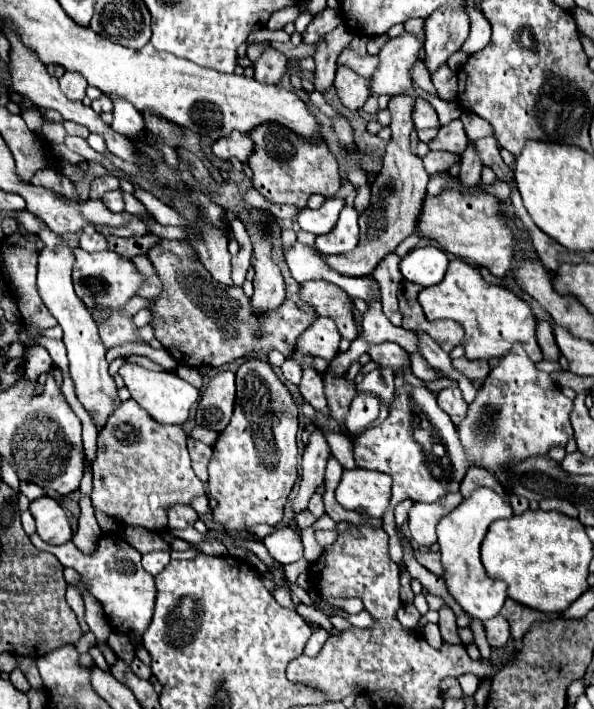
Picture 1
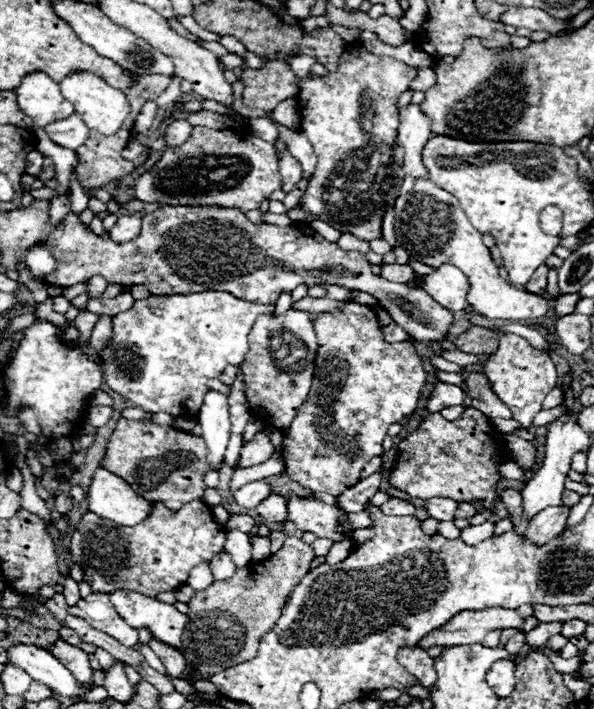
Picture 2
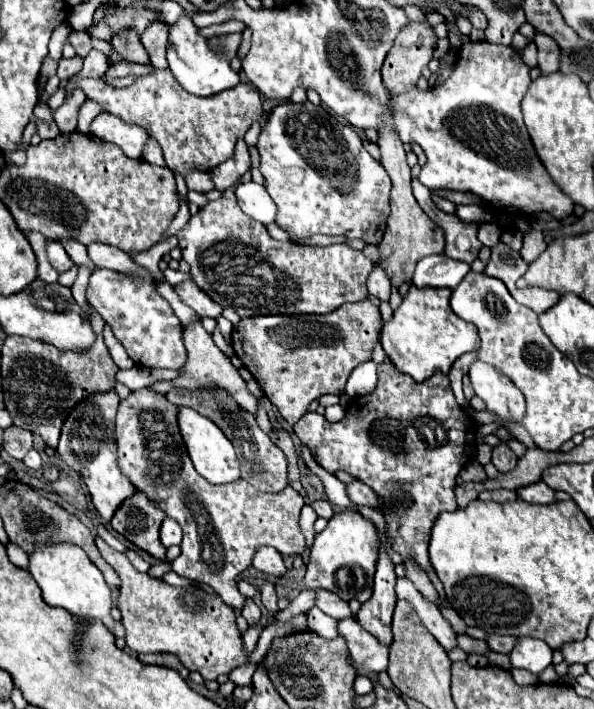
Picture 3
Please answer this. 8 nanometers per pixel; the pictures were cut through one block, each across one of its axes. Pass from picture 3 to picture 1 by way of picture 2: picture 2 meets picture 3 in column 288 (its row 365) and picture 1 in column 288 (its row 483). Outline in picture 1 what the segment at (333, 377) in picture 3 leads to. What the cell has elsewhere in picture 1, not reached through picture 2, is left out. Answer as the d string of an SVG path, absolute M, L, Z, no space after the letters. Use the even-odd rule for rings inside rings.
M162 240L150 248L148 256L164 284L164 292L152 302L150 308L150 312L156 314L152 326L156 330L156 338L178 364L192 368L220 368L252 352L268 354L272 350L278 350L290 358L296 350L298 336L318 318L318 314L302 310L290 298L282 302L276 314L256 318L244 290L240 286L224 286L216 282L186 242Z

